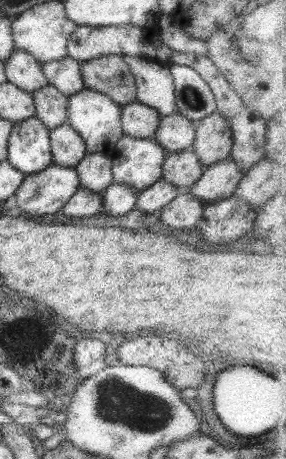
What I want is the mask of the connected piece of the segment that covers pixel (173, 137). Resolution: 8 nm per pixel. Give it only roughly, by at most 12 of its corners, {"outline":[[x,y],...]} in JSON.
{"outline":[[160,117],[154,141],[167,153],[191,149],[195,123]]}

